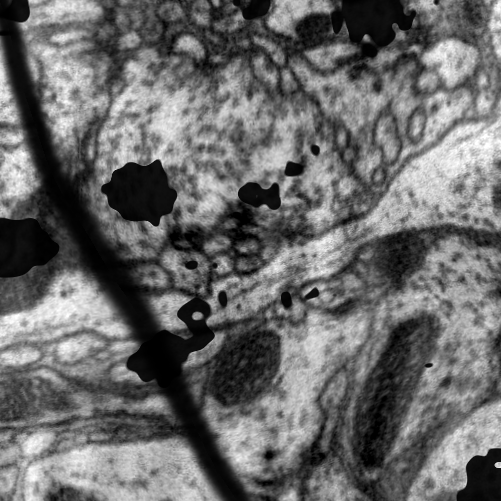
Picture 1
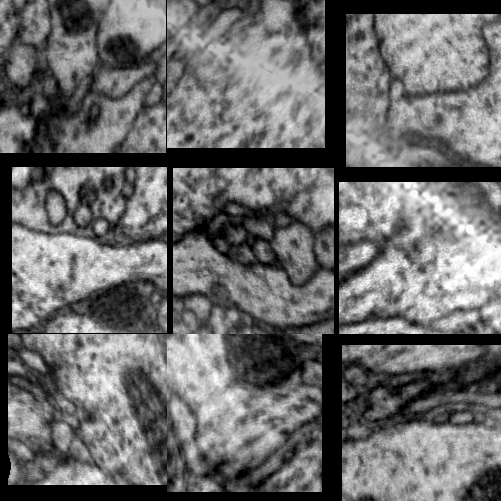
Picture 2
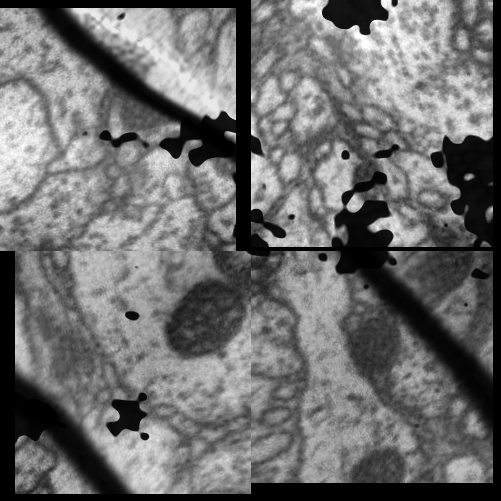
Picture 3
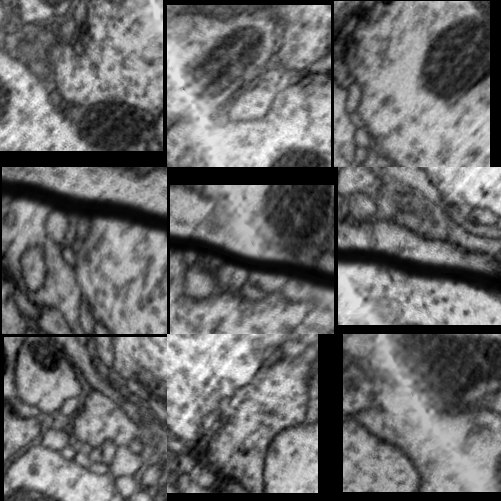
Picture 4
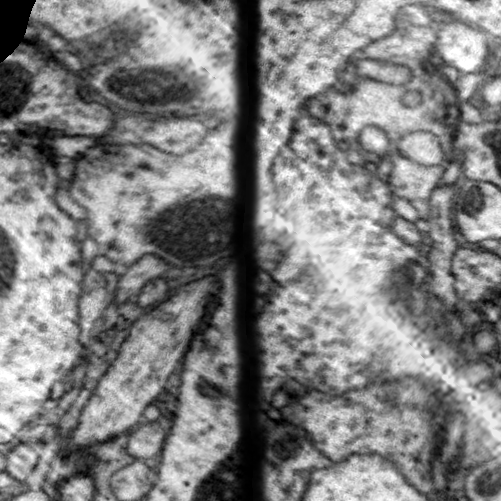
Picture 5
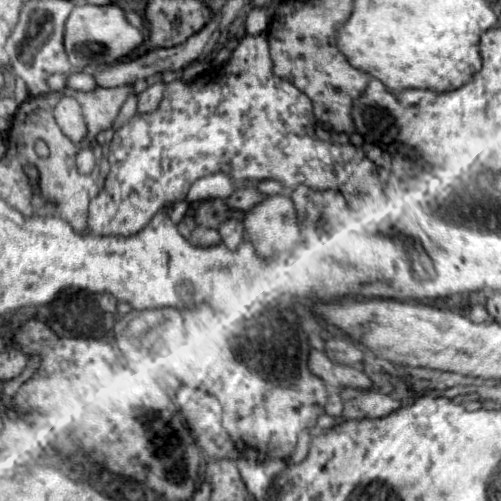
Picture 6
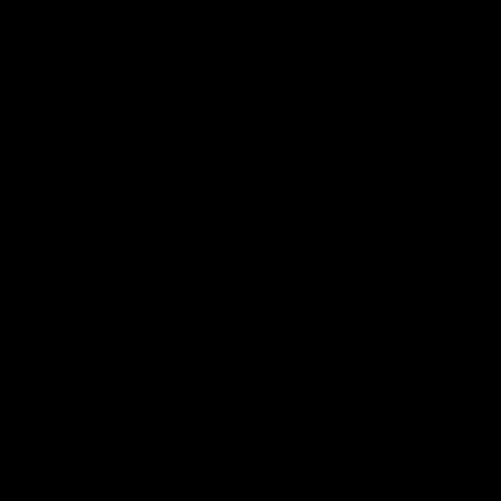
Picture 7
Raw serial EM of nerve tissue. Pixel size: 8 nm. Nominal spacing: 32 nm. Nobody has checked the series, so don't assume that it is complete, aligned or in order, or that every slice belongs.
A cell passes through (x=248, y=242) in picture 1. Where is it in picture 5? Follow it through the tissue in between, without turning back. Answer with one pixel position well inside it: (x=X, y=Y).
(x=265, y=255)

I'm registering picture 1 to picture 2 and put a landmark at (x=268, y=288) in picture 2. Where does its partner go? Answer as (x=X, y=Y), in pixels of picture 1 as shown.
(x=237, y=293)

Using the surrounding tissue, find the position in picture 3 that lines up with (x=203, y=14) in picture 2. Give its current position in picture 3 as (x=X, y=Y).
(x=311, y=67)

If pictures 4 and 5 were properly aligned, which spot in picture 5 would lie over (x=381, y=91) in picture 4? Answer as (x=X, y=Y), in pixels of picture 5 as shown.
(x=43, y=220)

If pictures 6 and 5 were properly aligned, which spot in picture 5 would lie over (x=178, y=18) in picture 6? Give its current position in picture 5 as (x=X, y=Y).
(x=478, y=273)

